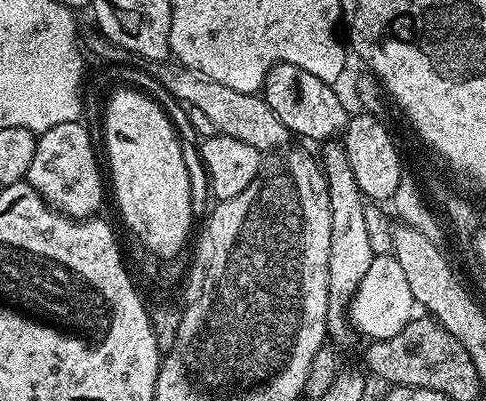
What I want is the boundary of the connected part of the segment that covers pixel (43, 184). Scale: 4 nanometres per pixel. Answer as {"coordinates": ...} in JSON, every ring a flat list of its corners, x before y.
{"coordinates":[[80,120,74,122,62,122,58,126,50,126,50,130,39,133,34,158,30,162,30,170,27,174,27,182,36,188,36,195,41,196,51,208,56,209,63,216,73,218,92,218,97,215,100,203,104,200,104,188,106,192,106,180,100,177,102,164,96,161,96,152,92,149,92,136,83,128]]}

